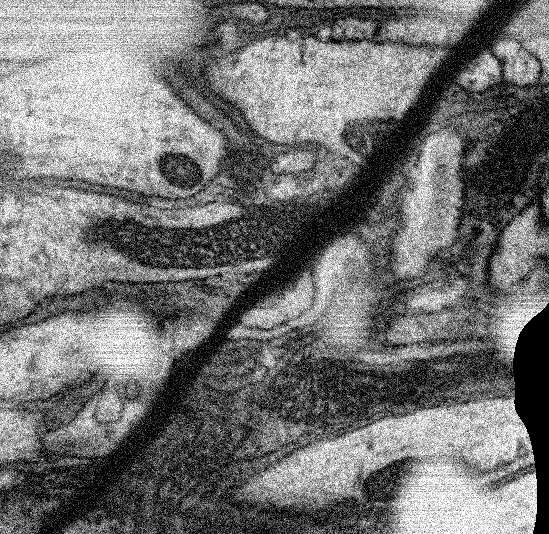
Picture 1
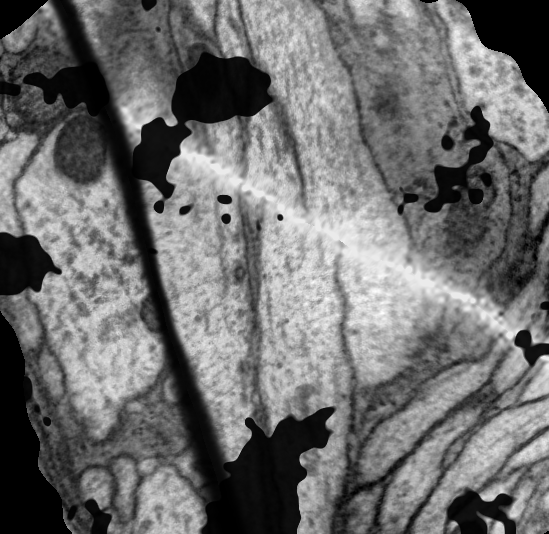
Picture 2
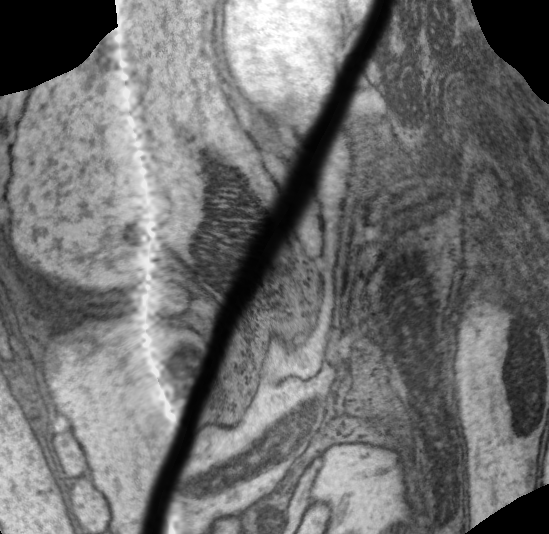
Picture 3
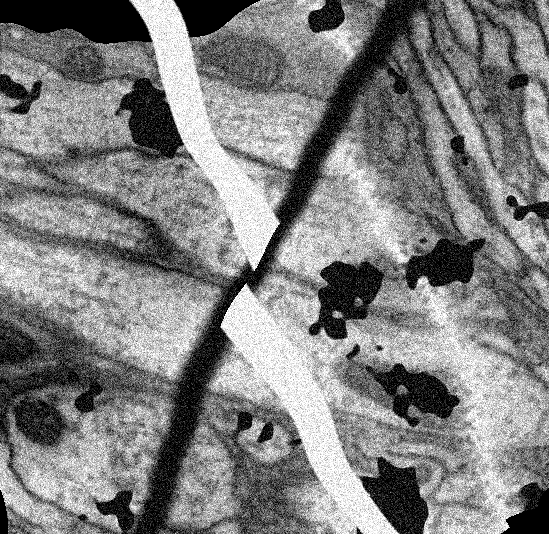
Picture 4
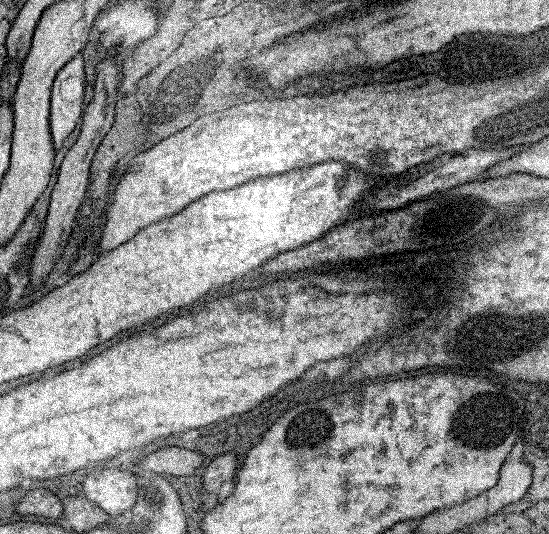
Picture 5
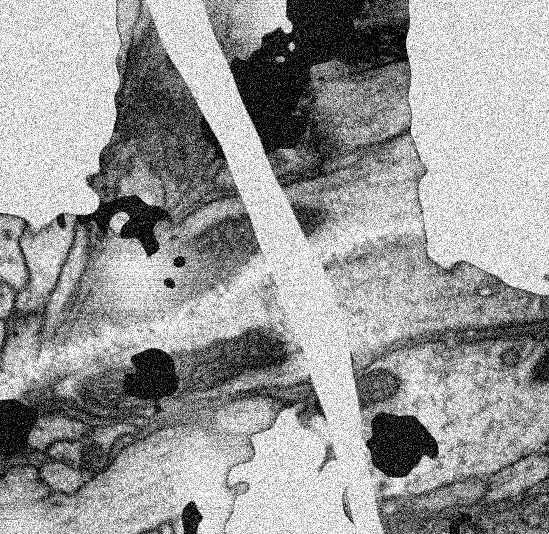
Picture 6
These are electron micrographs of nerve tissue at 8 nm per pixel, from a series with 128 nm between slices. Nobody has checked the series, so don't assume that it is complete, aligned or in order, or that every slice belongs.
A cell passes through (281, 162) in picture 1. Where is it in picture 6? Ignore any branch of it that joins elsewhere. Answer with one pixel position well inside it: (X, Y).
(251, 417)

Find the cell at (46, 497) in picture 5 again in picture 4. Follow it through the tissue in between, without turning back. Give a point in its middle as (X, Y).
(518, 482)

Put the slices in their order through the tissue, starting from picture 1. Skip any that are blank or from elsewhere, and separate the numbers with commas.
1, 3, 6, 4, 2, 5

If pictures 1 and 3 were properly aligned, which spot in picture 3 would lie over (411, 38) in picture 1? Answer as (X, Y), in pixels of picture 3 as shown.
(101, 496)

